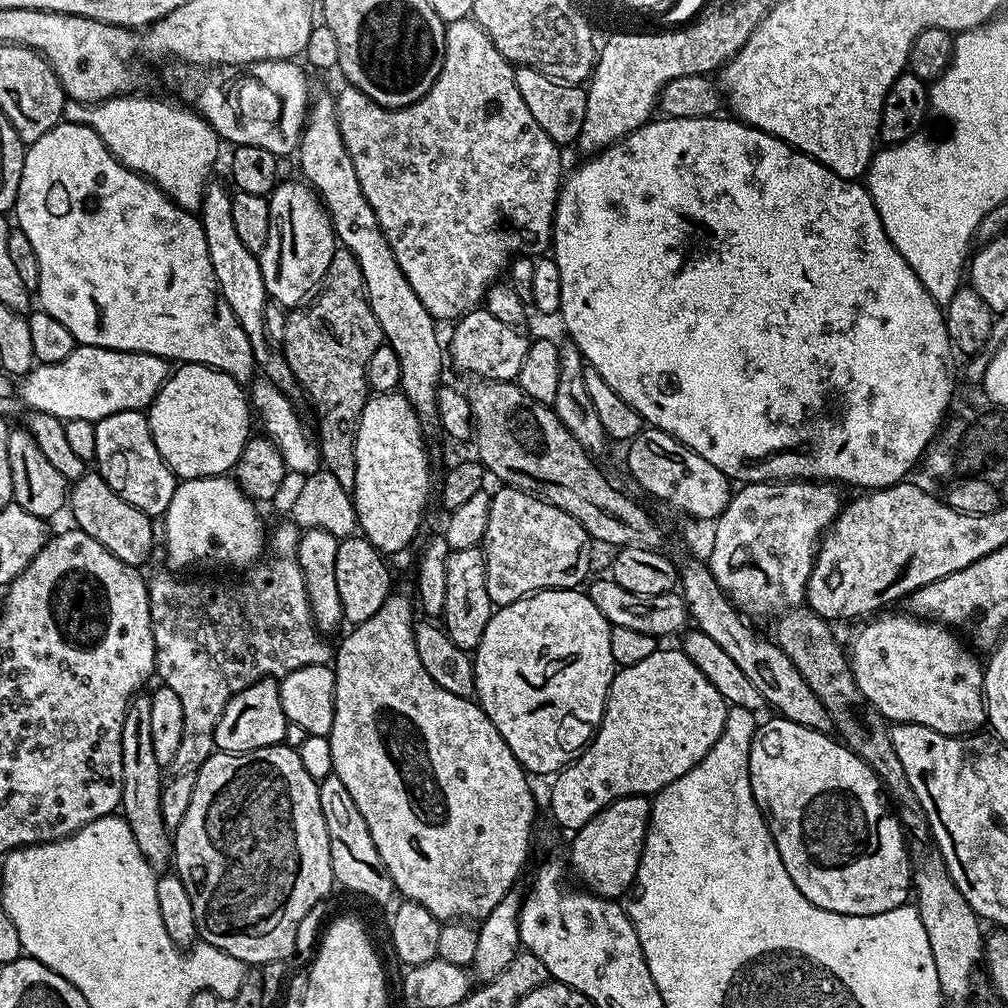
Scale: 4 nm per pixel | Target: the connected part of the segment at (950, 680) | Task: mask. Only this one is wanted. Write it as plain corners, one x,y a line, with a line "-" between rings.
888,614
877,615
861,623
864,625
861,626
860,633
853,638
852,648
850,644
852,673
858,690
862,690
868,703
874,705
889,722
930,726
930,730
938,730
947,736
979,733
986,724
984,669
981,661
976,661
971,656
973,653
960,645
961,637
952,633
955,631
949,630
939,622
917,618
911,614
884,615

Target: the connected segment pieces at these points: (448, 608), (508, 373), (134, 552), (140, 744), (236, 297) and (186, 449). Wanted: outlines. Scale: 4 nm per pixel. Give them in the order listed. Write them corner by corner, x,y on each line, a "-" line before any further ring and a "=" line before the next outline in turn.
483,547
470,550
451,550
446,562
446,602
442,627
462,651
472,654
486,634
486,622
490,622
494,605
486,594
486,558
=
486,310
465,312
455,321
456,329
452,332
452,341
447,341
446,352
464,372
480,380
515,381
518,370
522,370
522,361
526,359
529,337
523,336
520,328
506,326
499,318
494,318
=
88,470
84,476
75,480
71,485
66,501
67,511
72,511
71,523
81,532
90,534
94,542
102,542
110,554
122,558
122,562
144,566
152,547
158,544
158,532
152,529
153,517
148,516
138,506
130,506
126,498
118,498
114,490
100,477
99,472
=
137,694
133,696
126,718
122,722
122,815
127,820
134,834
134,842
138,842
138,850
146,858
146,862
154,870
164,870
174,860
174,840
170,829
162,818
162,790
165,777
160,777
162,766
154,755
154,742
150,738
150,702
151,695
=
209,183
204,189
204,196
200,200
198,219
202,230
206,234
206,246
210,254
210,266
214,266
214,278
218,295
224,299
226,306
238,318
238,326
250,338
252,353
256,359
256,368
261,372
263,379
287,394
297,391
298,385
290,366
284,361
283,355
273,345
268,343
266,326
264,325
264,307
268,301
266,282
262,278
260,257
257,253
246,250
242,246
238,234
234,231
234,218
230,214
232,196
220,184
=
180,364
158,390
146,409
146,415
158,454
162,454
166,466
170,466
180,480
201,480
207,476
231,473
242,454
244,443
250,438
250,403
245,389
234,378
230,378
230,374
207,368
205,364

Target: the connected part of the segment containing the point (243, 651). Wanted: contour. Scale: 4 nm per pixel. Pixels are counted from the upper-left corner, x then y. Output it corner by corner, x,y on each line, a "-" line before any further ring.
285,518
276,529
271,529
270,539
266,544
266,555
257,560
255,564
247,569
245,576
240,576
237,580
232,580
229,584
223,584
220,580
183,580
183,575
173,574
171,571
160,572
156,577
148,580
148,597
150,598
150,622
152,623
152,633
154,634
154,646
156,647
156,671
155,675
160,676
159,683
163,687
174,690
178,694
178,702
182,702
182,742
178,746
178,754
174,754
171,767
176,770
188,770
193,766
198,766
206,762
213,752
217,751
214,742
214,730
218,726
218,718
222,718
222,710
226,710
226,702
234,698
246,686
265,678
283,678
287,672
298,670
302,666
314,666
315,664
328,664
333,659
333,645
328,645
325,637
316,629
316,623
310,610
310,602
306,594
306,582
302,578
302,570
298,566
298,542
302,535
302,529
291,518

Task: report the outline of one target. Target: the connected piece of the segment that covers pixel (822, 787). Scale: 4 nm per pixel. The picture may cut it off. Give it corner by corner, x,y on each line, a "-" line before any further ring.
783,718
775,719
768,720
765,724
763,721
757,727
756,736
752,740
748,755
748,769
750,770
750,786
756,799
756,805
759,806
768,821
768,828
778,846
778,854
782,854
786,874
790,874
794,886
798,886
798,890
802,890
802,894
806,894
806,898
814,906
818,906
822,910
837,912
843,916
873,916
874,914
882,914
886,910
894,910
900,904
905,903
909,899
912,888
910,848
909,845
904,845
904,832
900,829
899,822
892,817
891,810
884,805
884,800
880,797
882,785
880,779
874,774
874,770
870,770
870,766
866,766
866,762
862,762
862,758
853,754
847,744
833,738
829,733
819,732
806,726
798,726
798,722
790,722

